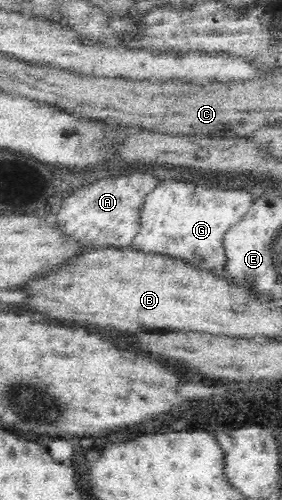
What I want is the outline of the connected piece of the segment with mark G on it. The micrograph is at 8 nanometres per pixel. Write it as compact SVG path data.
M162 180L156 190L150 192L144 200L140 216L142 228L130 247L182 258L186 262L192 262L194 266L222 274L228 260L222 244L224 234L226 230L230 230L230 226L244 218L252 202L254 198L248 190L220 190L194 182Z

